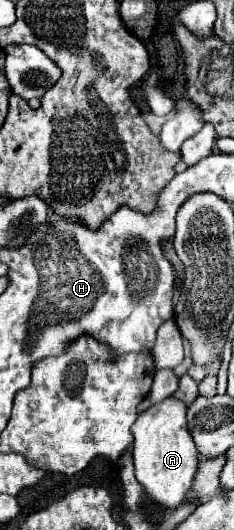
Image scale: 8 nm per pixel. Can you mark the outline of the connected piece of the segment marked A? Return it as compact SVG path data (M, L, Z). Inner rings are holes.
M170 396L142 412L132 426L136 480L148 496L148 504L160 510L178 508L186 500L198 468L198 452L186 426L186 410L184 402Z

